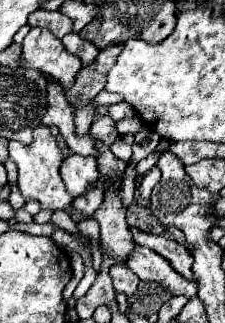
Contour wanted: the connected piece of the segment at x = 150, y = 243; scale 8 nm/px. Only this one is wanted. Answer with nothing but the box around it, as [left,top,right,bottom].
[129,227,193,281]

